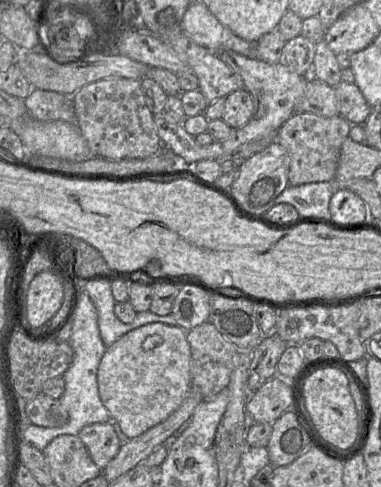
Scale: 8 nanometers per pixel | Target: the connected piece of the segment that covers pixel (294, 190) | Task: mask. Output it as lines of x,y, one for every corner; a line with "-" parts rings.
335,181
288,185
275,204
291,204
303,218
330,219
330,200
335,190

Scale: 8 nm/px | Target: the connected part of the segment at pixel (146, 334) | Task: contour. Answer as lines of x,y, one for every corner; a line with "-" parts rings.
155,322
143,325
134,329
120,339
118,339
110,347
106,348
104,356
100,362
97,372
98,391
100,399
108,410
111,419
115,419
121,431
131,440
145,433
147,430
155,427
165,421
184,401
189,389
191,388
191,350
187,340
187,334
184,329
179,326
170,326
164,323

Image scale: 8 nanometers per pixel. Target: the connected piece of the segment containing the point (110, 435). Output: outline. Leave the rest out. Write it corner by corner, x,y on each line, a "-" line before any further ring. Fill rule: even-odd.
110,422
85,426
77,436
84,443
93,462
101,470
107,466
121,448
118,435

